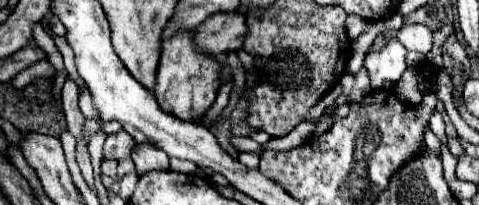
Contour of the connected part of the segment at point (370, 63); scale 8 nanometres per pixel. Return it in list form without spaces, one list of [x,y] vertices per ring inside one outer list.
[[[384,31],[386,45],[378,51],[368,51],[364,67],[370,71],[372,89],[380,89],[382,81],[398,83],[406,71],[406,47],[396,39],[396,31]]]

